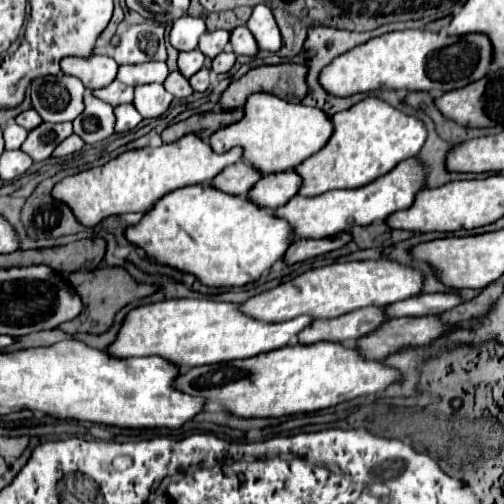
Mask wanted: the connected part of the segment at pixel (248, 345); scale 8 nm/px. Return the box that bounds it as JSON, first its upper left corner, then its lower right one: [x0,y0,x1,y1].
[105,299,311,369]

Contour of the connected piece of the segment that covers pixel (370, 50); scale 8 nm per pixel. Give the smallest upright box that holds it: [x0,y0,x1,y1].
[319,29,493,97]

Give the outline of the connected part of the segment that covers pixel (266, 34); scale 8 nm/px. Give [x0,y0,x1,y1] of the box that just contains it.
[247,5,281,53]

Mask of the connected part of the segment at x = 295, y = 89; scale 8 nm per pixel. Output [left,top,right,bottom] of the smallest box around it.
[219,63,307,109]

